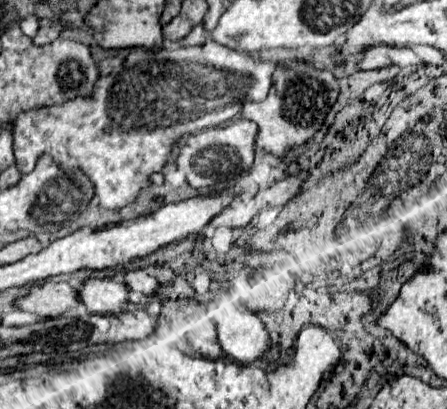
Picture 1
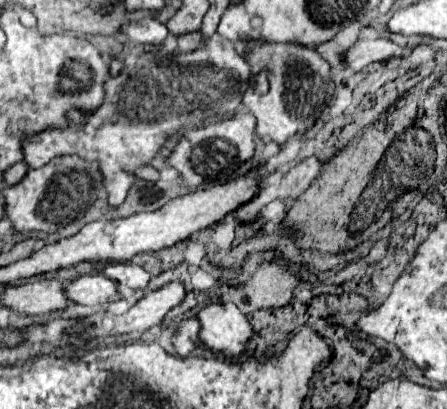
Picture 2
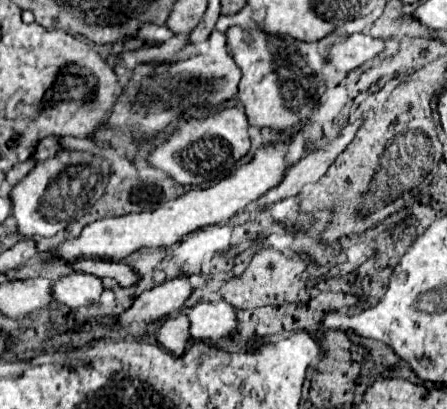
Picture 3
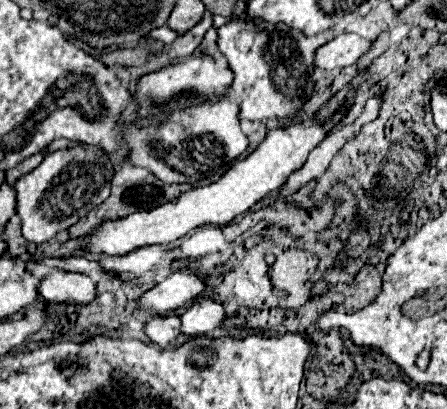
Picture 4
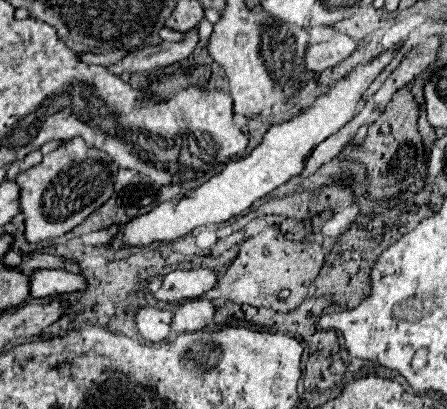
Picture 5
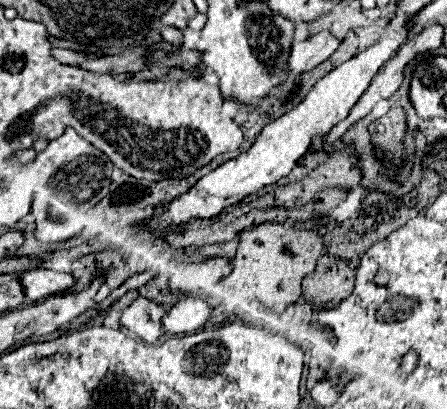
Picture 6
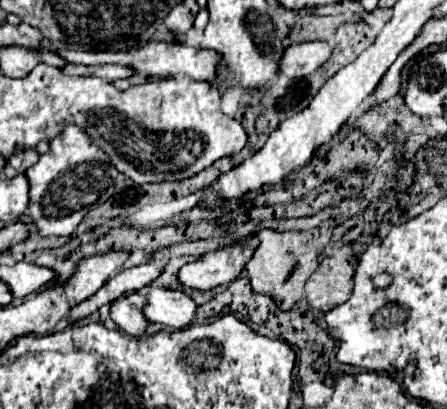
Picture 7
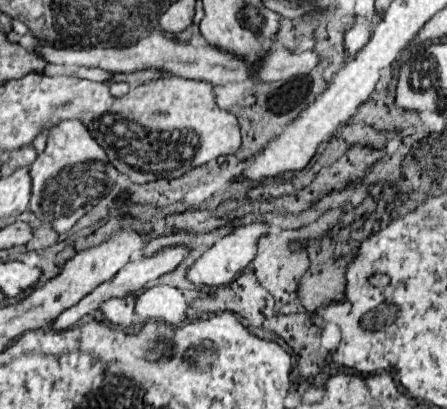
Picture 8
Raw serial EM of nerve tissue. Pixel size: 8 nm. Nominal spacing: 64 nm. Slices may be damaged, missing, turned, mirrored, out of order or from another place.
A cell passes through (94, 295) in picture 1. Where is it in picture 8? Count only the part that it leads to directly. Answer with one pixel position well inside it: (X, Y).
(15, 279)

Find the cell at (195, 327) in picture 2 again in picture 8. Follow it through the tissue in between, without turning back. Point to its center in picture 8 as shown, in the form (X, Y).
(121, 311)

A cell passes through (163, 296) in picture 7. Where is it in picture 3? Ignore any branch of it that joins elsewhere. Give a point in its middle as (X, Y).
(210, 321)

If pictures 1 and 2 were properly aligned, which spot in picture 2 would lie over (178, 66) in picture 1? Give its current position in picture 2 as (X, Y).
(182, 64)

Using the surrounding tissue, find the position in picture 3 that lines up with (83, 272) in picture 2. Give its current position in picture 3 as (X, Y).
(83, 272)

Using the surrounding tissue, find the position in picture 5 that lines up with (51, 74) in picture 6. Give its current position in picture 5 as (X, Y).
(56, 77)

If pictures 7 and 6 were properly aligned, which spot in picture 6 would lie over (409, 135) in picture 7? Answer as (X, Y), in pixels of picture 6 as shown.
(404, 132)

